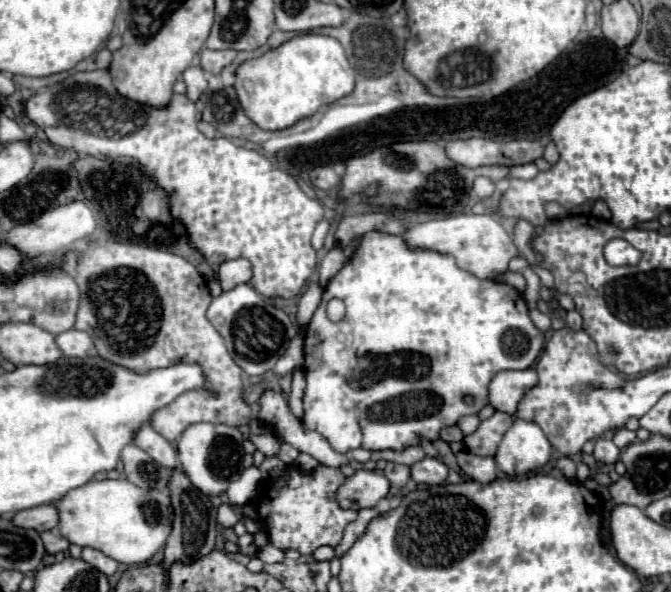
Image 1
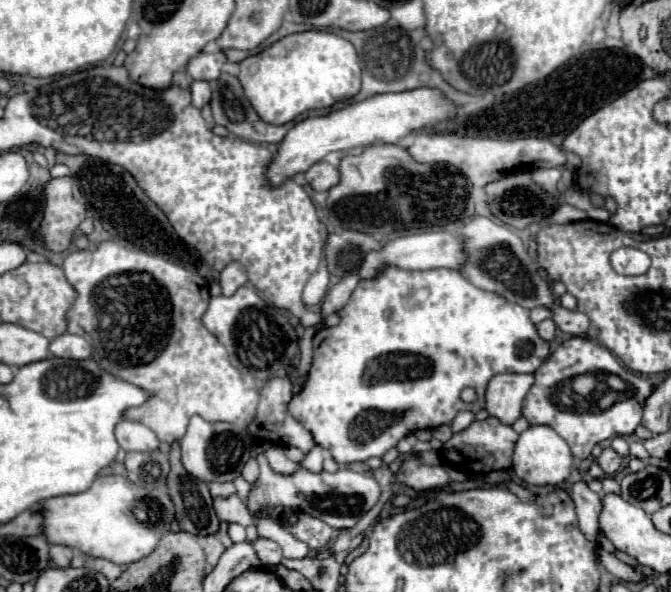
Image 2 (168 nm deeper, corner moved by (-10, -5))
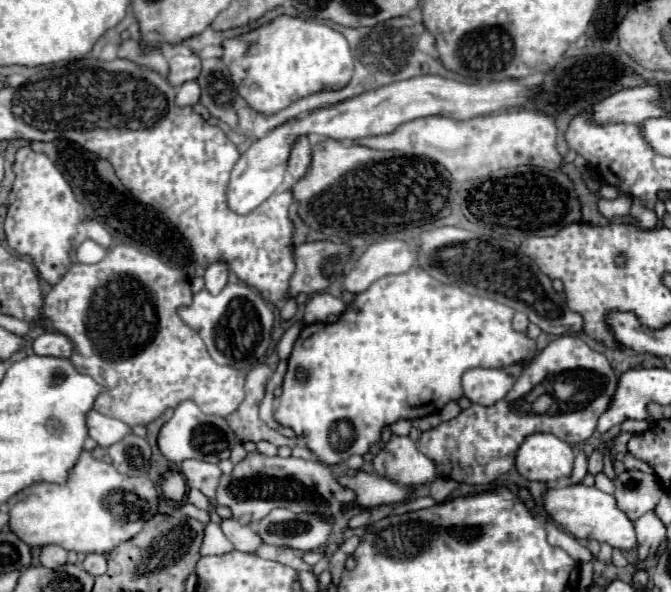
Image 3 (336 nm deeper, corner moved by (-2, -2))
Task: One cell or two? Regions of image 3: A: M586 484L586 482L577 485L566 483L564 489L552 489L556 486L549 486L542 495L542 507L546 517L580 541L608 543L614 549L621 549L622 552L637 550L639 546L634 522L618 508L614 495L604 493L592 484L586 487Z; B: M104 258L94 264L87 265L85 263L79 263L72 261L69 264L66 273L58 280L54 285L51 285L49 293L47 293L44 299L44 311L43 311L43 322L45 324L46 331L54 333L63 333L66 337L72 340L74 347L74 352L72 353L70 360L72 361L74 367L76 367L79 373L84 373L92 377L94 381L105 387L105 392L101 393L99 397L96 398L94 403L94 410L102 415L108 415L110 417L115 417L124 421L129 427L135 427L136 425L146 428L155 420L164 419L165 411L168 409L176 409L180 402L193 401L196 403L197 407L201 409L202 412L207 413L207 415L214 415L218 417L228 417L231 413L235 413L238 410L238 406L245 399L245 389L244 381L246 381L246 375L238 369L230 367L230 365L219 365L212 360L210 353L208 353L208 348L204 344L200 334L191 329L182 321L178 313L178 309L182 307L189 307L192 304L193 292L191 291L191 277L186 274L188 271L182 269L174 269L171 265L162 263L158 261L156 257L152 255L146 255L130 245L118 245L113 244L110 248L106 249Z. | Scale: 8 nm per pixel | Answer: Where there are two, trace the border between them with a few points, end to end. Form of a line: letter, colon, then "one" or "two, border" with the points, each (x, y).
A: one
B: one

